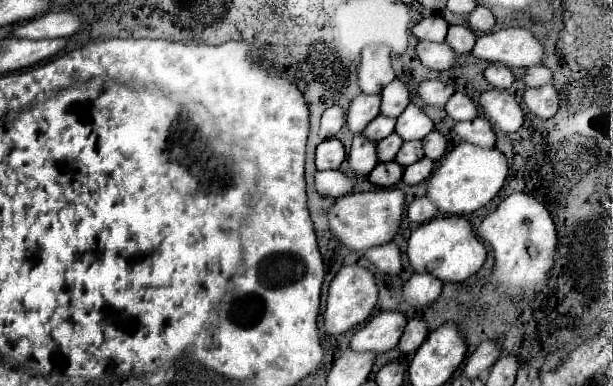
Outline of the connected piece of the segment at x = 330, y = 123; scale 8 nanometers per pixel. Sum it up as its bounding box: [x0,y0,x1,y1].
[320,106,346,138]

